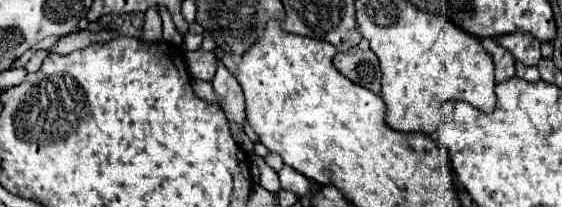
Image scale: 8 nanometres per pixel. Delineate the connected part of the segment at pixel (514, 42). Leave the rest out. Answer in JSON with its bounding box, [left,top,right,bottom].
[493,32,541,66]

